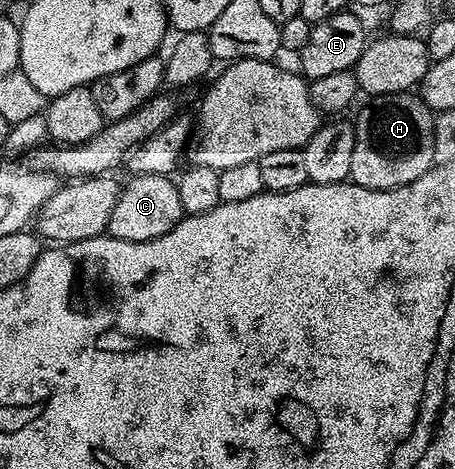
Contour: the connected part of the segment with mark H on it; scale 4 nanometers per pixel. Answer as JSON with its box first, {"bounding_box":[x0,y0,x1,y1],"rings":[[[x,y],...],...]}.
{"bounding_box":[349,91,434,191],"rings":[[[400,91],[397,95],[378,95],[355,118],[355,153],[351,156],[349,179],[372,191],[393,191],[407,185],[434,166],[434,112],[420,94]]]}

